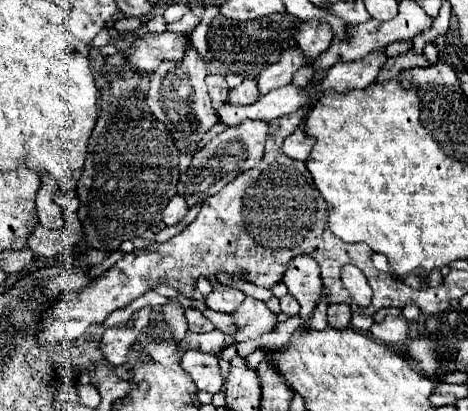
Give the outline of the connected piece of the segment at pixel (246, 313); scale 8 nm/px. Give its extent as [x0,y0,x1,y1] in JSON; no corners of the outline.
[233,298,275,342]

